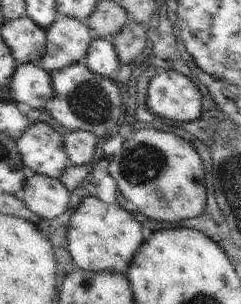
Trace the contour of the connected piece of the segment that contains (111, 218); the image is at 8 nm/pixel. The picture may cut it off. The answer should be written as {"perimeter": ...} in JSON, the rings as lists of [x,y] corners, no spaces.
{"perimeter":[[[86,196],[76,206],[67,226],[67,247],[78,269],[94,272],[118,272],[125,275],[132,259],[144,244],[141,224],[118,202],[106,203]]]}

